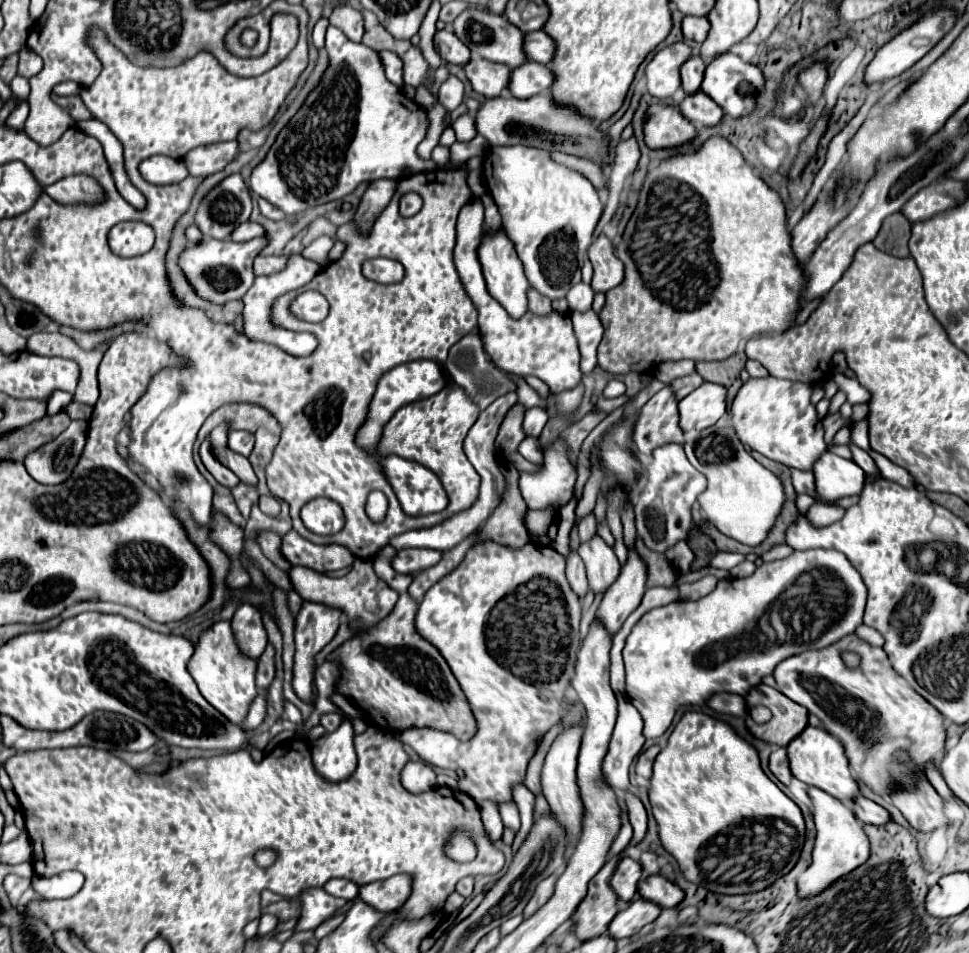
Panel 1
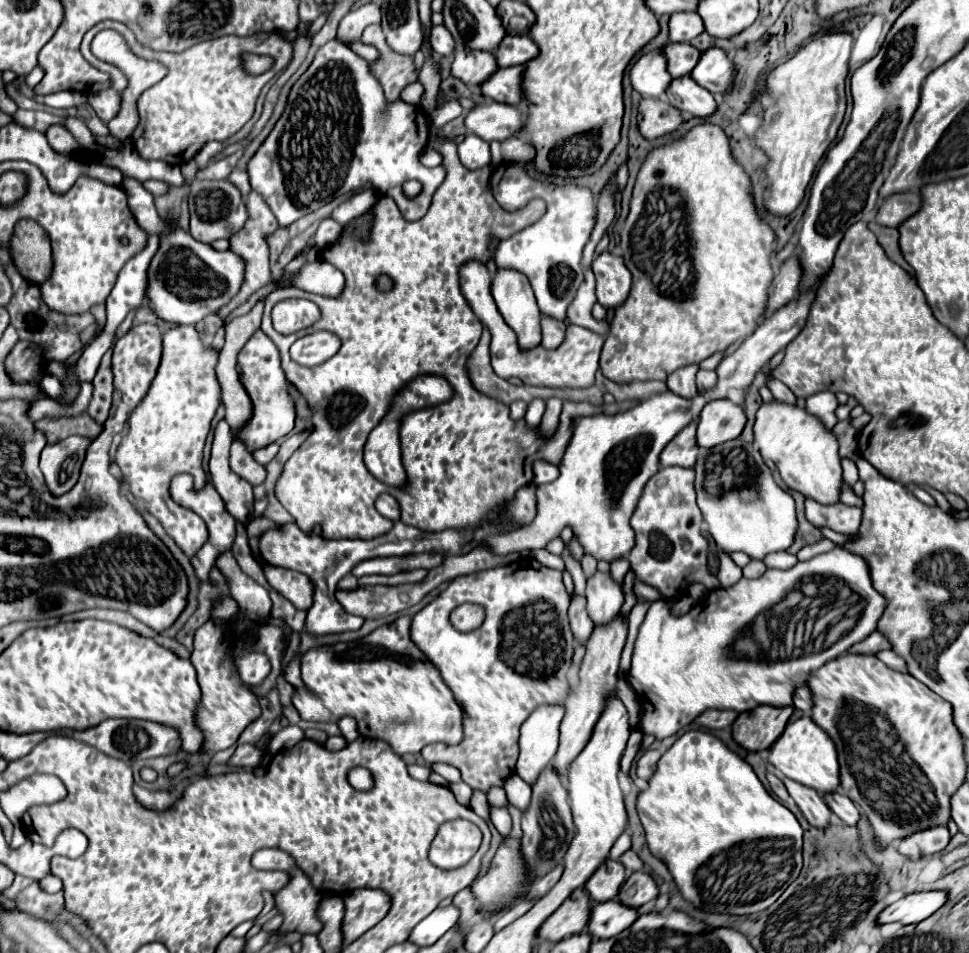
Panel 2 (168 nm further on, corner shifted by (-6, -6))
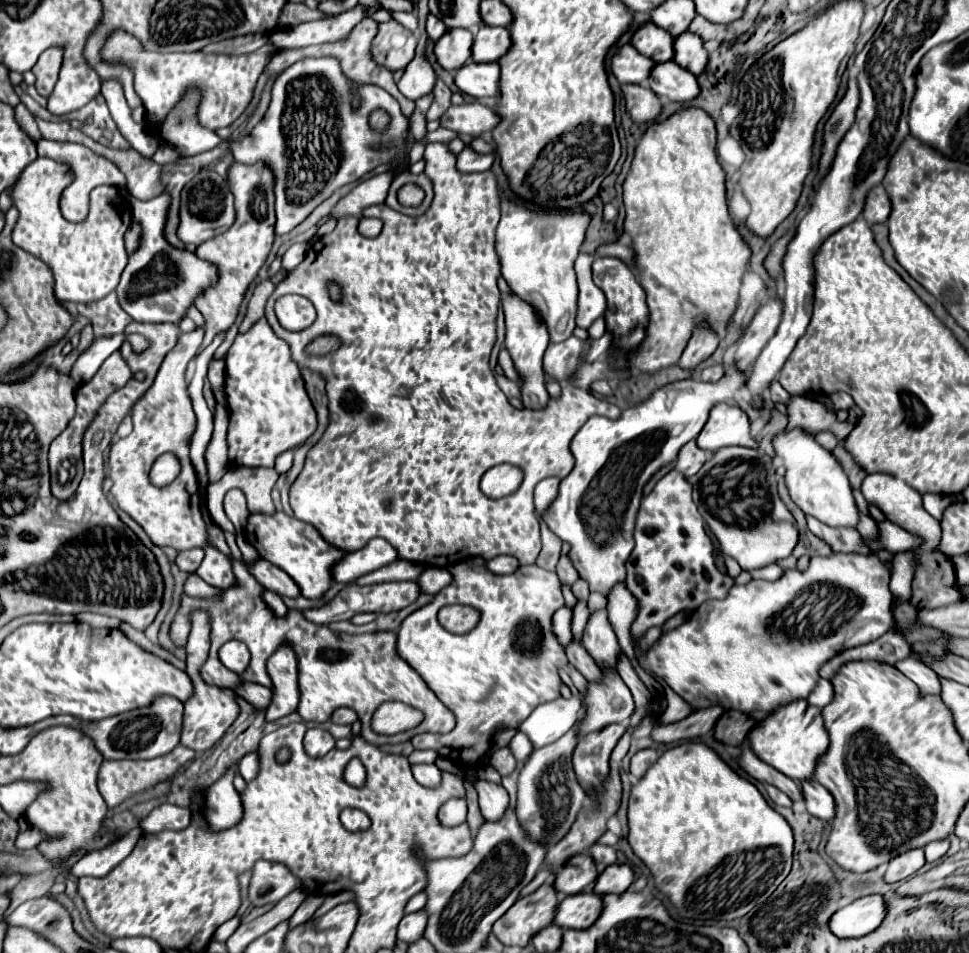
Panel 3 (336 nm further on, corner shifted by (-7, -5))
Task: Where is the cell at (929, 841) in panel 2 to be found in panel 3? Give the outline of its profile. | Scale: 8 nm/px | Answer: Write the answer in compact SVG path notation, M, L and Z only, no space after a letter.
M913 848L909 852L903 852L889 862L889 870L885 874L885 880L887 882L905 880L905 878L913 876L923 864L925 864L925 850L923 848Z

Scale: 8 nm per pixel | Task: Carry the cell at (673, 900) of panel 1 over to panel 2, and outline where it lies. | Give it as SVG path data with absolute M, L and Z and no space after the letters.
M636 871L632 873L620 887L620 903L628 905L628 907L640 907L652 899L656 899L658 895L658 887L654 883L654 879L644 873L644 871Z

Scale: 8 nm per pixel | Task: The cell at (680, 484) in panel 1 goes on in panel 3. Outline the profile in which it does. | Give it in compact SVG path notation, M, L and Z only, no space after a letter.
M669 470L641 500L635 522L635 550L627 560L625 584L639 600L639 616L631 626L631 634L637 636L643 636L651 626L661 626L681 610L695 610L709 598L725 598L725 594L733 586L733 578L729 574L721 574L715 566L711 538L707 536L703 518L691 498L691 482L677 470Z

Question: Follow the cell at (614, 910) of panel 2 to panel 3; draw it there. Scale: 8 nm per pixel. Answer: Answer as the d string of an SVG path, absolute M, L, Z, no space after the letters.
M593 890L573 894L561 902L557 908L555 924L561 928L575 928L575 930L587 930L597 922L597 918L603 912L603 900L599 894L593 894Z

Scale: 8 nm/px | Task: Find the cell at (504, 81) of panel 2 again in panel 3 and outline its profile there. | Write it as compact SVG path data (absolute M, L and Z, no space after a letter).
M475 64L463 66L455 72L455 84L461 92L473 98L485 96L499 96L499 78L501 70L499 64Z

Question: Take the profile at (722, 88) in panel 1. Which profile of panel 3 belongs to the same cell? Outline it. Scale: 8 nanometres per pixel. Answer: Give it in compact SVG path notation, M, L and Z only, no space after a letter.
M685 32L681 34L681 38L675 38L675 42L677 42L677 58L673 58L673 62L677 62L681 68L689 70L695 76L703 74L709 64L709 52L705 50L703 40L697 34Z

